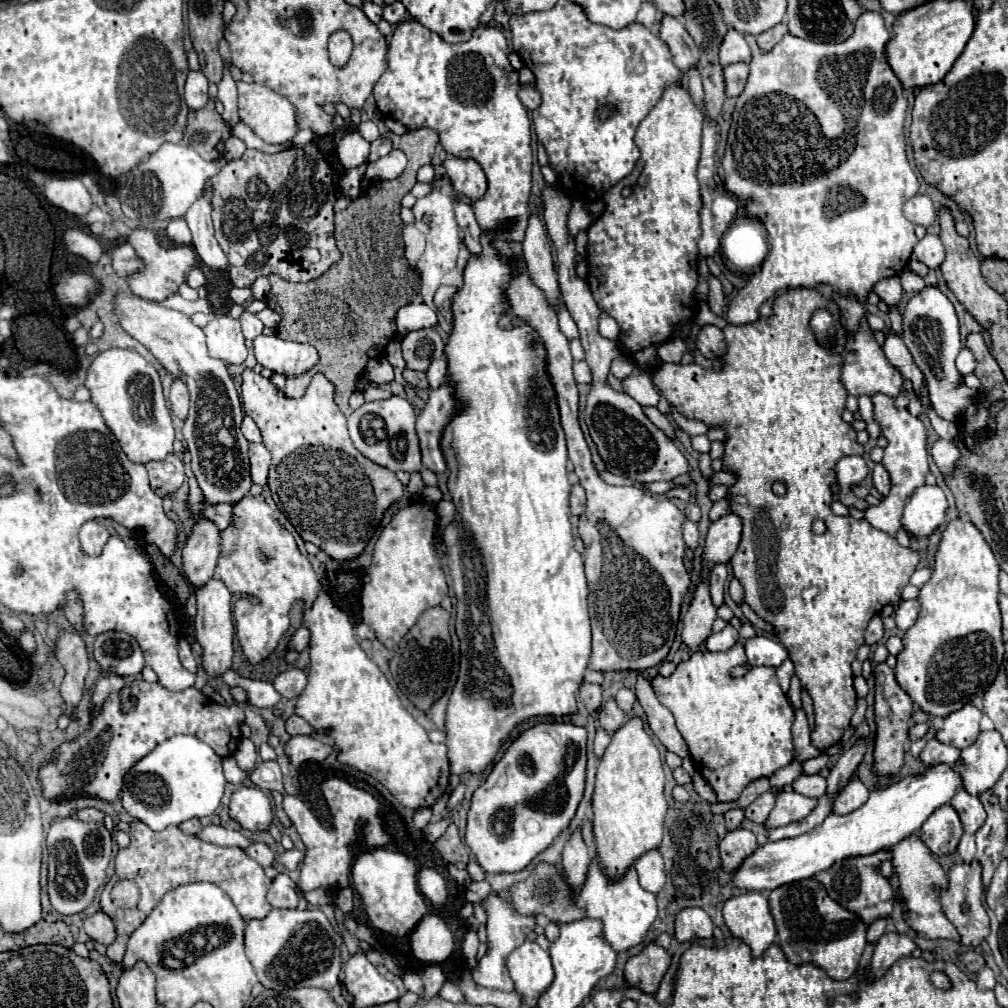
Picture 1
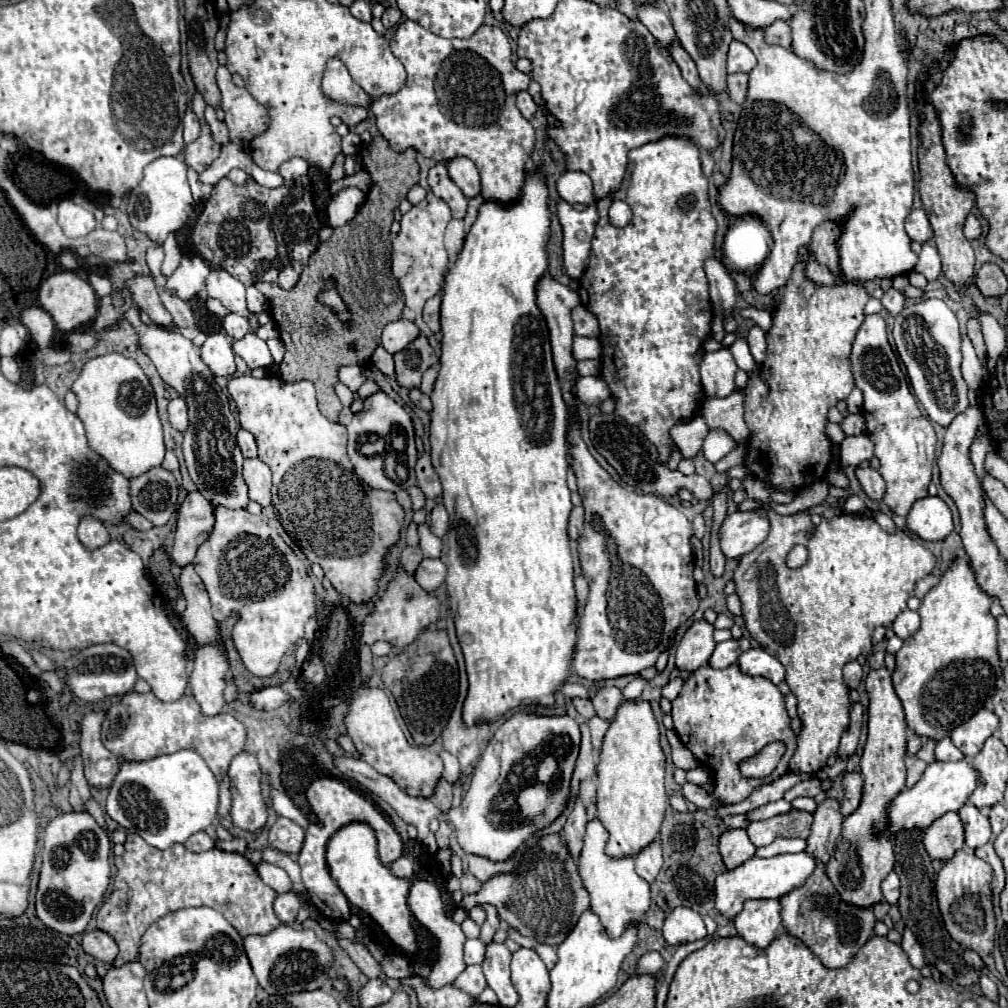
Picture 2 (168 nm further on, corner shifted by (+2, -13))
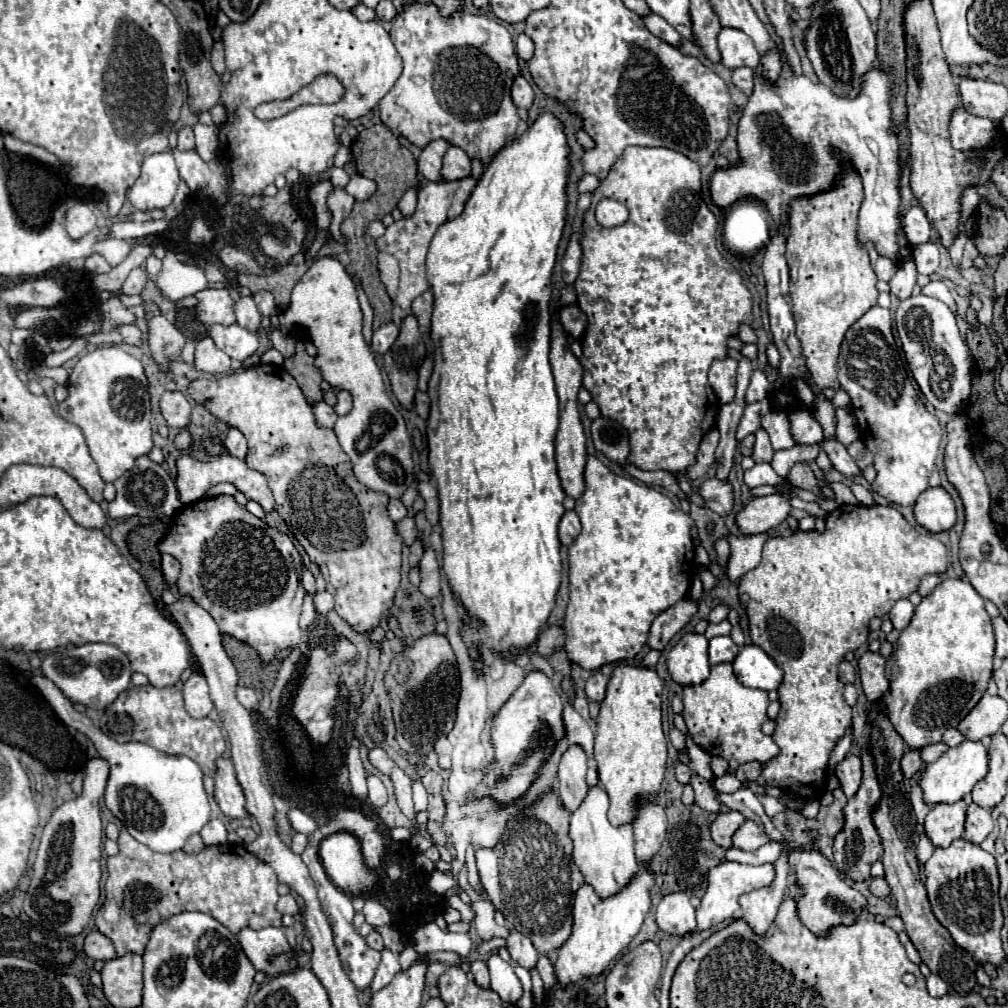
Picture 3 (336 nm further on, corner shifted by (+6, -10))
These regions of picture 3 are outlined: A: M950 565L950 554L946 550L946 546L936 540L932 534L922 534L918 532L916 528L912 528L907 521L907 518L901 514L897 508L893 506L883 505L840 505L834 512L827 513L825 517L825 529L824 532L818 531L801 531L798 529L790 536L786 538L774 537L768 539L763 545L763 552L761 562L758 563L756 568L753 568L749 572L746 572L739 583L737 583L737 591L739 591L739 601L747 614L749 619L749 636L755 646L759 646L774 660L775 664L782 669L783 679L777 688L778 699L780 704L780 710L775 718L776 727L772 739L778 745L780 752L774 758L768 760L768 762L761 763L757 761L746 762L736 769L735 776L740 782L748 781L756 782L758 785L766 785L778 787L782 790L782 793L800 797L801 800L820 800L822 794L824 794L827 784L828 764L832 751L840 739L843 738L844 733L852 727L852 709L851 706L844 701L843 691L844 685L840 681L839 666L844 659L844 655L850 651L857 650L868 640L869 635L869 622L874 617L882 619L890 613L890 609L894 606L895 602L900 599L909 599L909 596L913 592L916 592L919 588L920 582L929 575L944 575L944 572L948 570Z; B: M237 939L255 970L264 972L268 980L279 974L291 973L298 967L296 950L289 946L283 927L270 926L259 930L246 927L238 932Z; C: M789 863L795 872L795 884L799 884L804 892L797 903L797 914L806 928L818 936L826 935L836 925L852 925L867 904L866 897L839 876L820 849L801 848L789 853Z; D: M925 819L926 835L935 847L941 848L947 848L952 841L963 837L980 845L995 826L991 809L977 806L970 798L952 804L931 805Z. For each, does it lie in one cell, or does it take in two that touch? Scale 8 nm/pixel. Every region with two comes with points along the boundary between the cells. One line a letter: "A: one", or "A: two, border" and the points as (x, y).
A: one
B: one
C: one
D: two, border (970, 802), (965, 815), (963, 836)

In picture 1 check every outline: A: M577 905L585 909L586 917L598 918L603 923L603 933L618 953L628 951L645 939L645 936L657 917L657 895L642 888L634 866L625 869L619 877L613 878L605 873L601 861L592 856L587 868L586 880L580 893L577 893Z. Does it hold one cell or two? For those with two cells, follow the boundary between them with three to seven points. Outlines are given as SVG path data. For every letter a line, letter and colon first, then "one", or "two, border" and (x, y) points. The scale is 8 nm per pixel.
A: one

